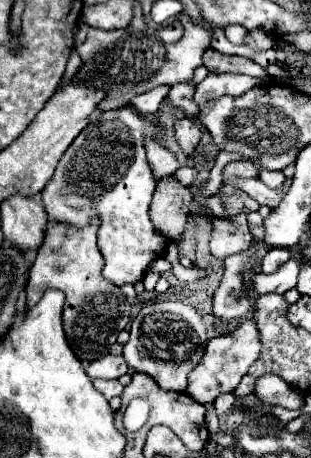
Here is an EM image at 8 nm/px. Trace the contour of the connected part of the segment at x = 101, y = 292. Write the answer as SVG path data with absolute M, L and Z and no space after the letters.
M92 218L88 226L74 228L66 222L56 222L48 228L46 240L38 250L36 262L30 270L30 280L26 286L28 308L34 306L44 290L58 288L66 294L64 302L64 332L70 348L76 352L78 360L88 366L88 362L108 354L110 346L116 342L118 334L126 328L130 320L130 302L122 290L102 276L104 258L96 244L100 220Z

